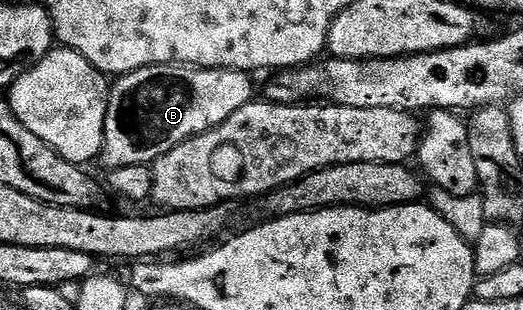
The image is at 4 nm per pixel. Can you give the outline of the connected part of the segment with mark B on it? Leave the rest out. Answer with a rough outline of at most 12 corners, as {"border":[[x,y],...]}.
{"border":[[169,62],[112,86],[104,159],[157,163],[255,101],[253,77]]}

